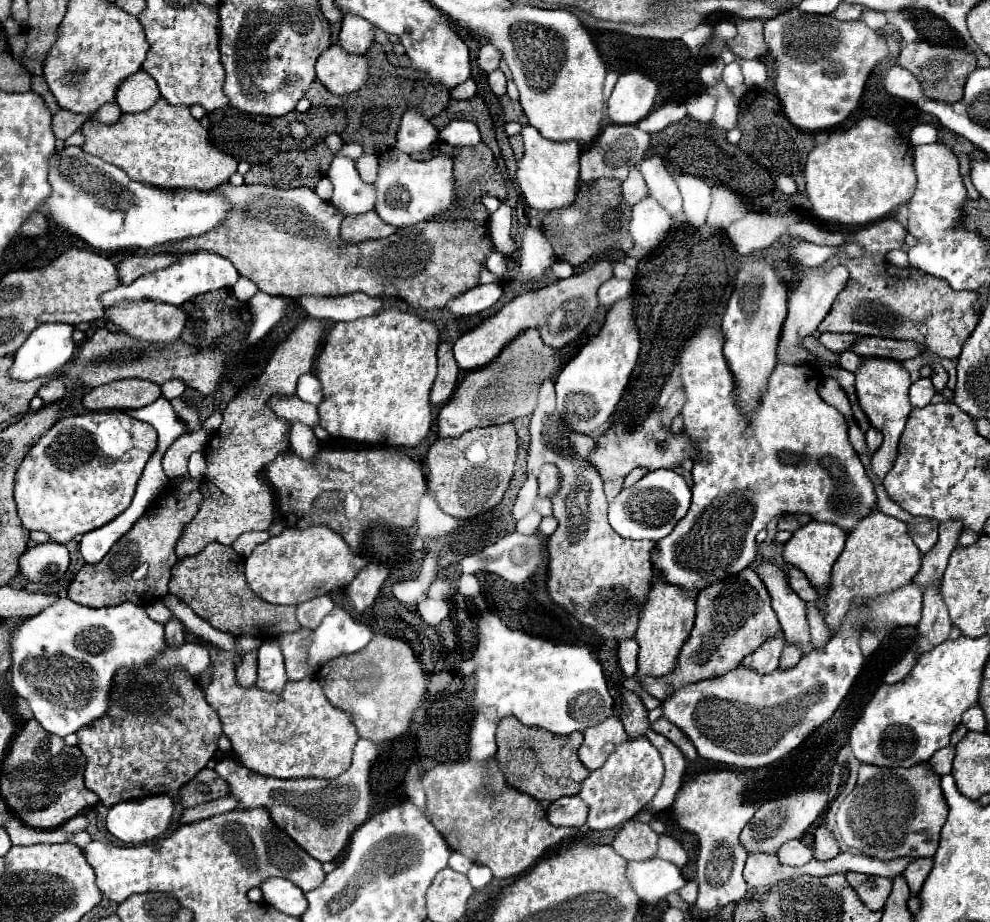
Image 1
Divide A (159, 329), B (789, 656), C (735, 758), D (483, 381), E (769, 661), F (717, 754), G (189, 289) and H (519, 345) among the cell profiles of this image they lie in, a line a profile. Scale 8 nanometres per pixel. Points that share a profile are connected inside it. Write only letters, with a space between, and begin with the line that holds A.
A
B
C F
D H
E
G

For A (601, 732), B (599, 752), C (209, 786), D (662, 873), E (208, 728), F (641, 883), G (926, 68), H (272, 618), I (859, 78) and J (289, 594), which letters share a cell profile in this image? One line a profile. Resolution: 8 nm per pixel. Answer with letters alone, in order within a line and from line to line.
A B
C
D F
E
G
H
I
J

